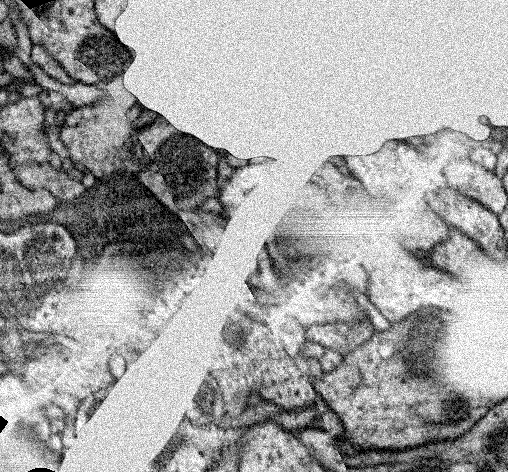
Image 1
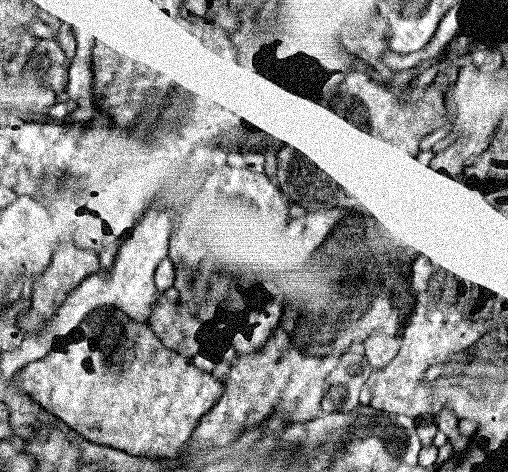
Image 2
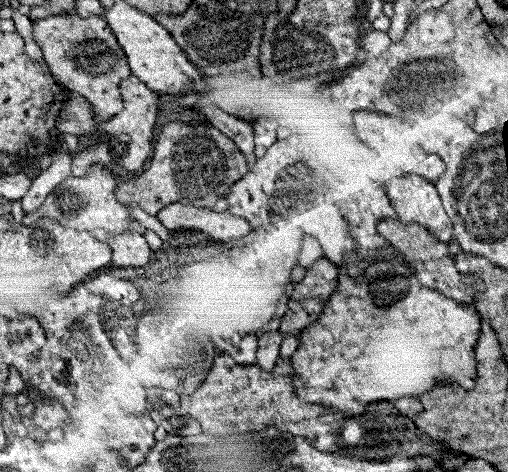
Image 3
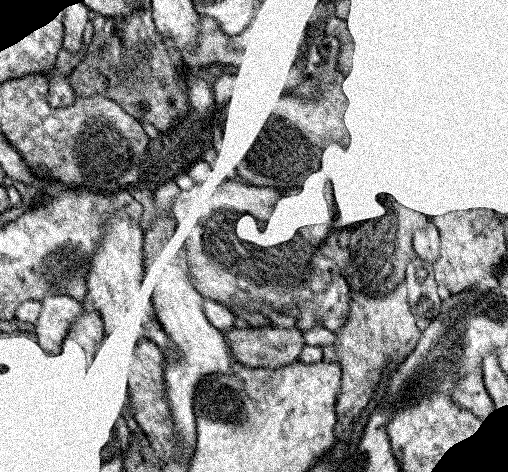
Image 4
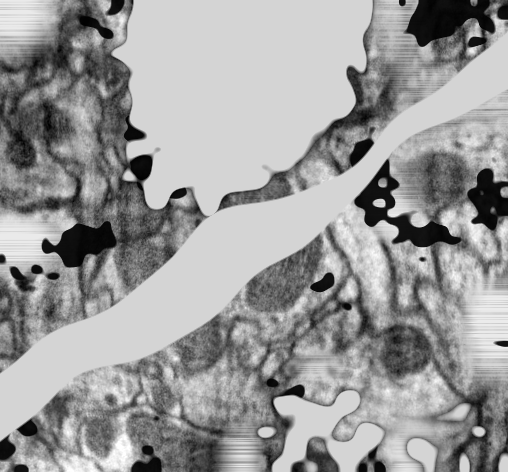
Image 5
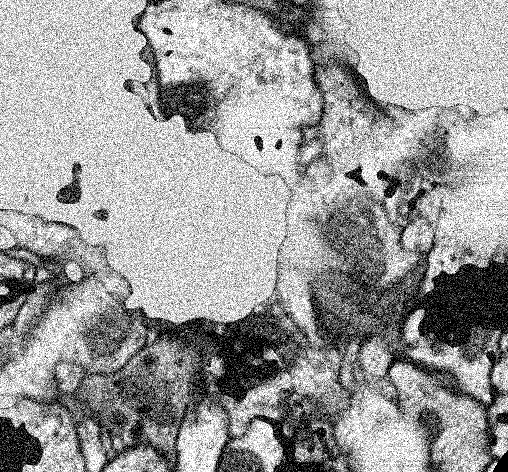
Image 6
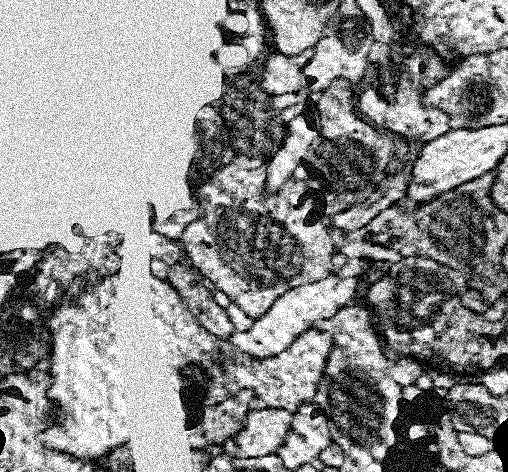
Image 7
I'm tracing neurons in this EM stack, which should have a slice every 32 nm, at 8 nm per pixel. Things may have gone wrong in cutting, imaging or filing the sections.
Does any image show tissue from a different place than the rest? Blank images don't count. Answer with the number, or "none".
none

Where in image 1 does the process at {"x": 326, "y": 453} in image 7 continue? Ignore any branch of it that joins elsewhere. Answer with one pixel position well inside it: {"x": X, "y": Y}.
{"x": 485, "y": 159}

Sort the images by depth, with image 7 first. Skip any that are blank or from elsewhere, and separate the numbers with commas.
7, 3, 5, 6, 4, 2, 1

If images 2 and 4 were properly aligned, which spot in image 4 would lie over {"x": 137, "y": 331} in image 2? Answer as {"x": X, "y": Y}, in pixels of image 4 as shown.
{"x": 240, "y": 378}

